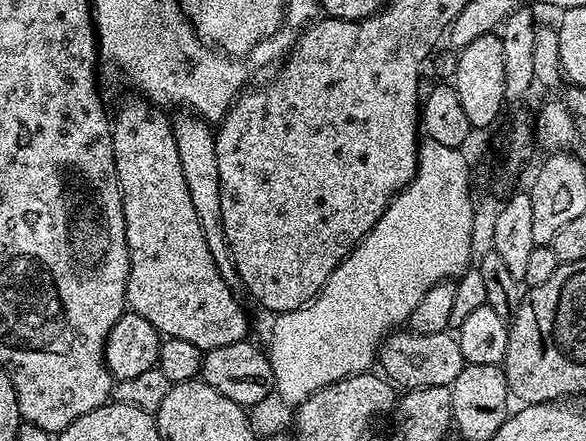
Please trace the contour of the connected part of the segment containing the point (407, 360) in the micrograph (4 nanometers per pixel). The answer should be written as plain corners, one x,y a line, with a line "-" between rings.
393,331
384,338
378,350
378,365
381,365
383,376
397,386
405,385
405,390
425,389
426,387
452,386
454,379
464,370
466,362
458,347
455,336
445,331
438,335
418,335
411,331

